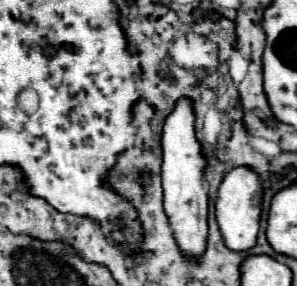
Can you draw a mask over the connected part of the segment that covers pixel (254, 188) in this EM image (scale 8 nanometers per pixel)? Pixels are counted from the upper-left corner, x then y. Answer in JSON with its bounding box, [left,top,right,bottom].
[216,166,262,252]

